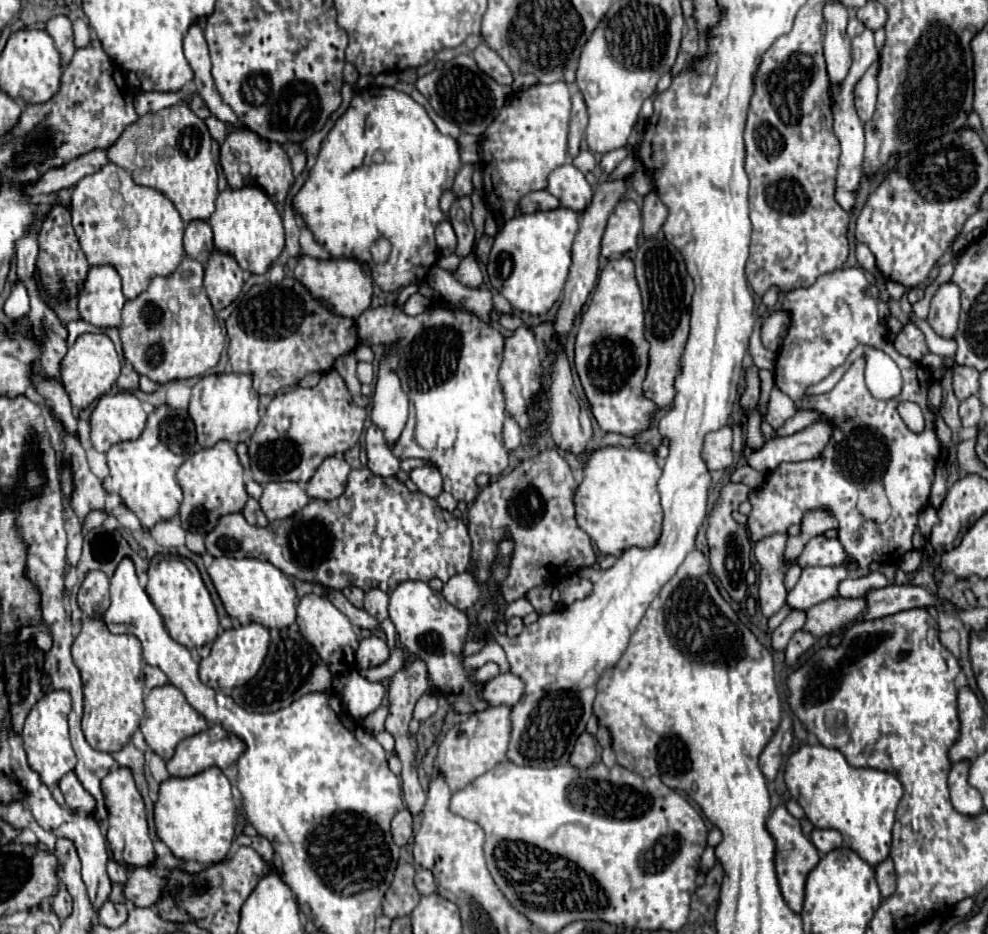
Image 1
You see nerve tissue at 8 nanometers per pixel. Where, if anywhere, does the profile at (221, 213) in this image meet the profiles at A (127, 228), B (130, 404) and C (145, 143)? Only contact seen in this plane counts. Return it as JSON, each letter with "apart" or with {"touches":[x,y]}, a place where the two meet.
{"A":"apart","B":"apart","C":{"touches":[214,207]}}

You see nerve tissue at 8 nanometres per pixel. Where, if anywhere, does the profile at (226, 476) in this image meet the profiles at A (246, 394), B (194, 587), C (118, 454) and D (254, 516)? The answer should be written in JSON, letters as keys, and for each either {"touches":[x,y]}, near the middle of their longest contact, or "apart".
{"A":{"touches":[216,443]},"B":"apart","C":{"touches":[178,482]},"D":{"touches":[244,504]}}

